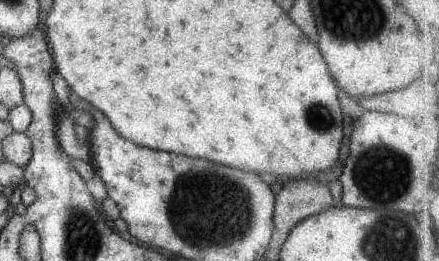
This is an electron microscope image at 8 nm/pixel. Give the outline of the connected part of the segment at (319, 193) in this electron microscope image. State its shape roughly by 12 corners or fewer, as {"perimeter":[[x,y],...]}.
{"perimeter":[[289,179],[274,196],[273,229],[333,206],[325,186]]}

